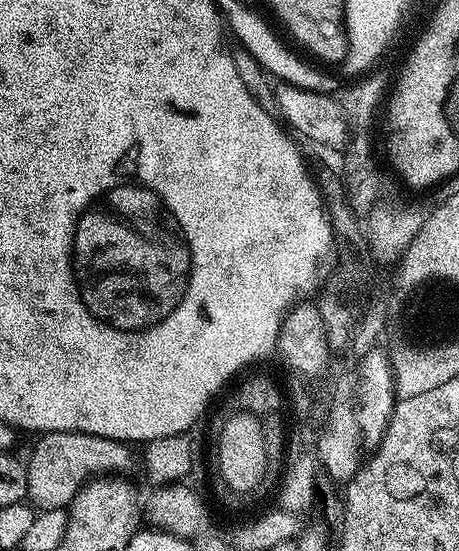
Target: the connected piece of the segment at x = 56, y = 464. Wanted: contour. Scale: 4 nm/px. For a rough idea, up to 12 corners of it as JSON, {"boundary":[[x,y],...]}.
{"boundary":[[45,432],[27,465],[27,500],[66,509],[92,478],[127,474],[126,443]]}

